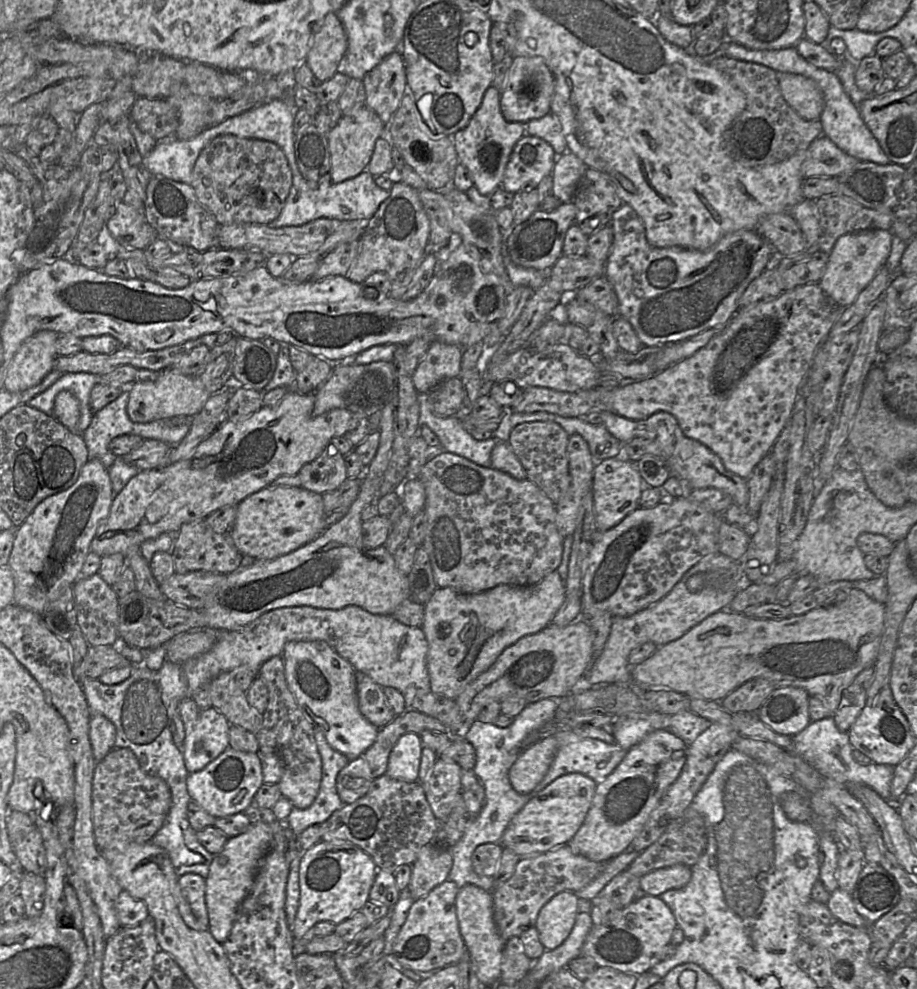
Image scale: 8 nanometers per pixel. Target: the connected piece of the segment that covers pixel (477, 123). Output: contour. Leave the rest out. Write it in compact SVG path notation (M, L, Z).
M492 85L468 125L452 137L459 162L471 173L473 183L482 195L490 196L500 188L506 166L517 142L525 135L525 124L508 122L500 106L500 92Z

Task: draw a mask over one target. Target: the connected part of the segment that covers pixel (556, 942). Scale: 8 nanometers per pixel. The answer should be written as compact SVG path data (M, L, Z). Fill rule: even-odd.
M563 891L541 908L535 928L546 950L559 947L570 935L578 914L578 900L575 893Z

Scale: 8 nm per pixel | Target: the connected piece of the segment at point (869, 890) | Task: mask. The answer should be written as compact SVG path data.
M865 862L852 891L856 911L874 924L901 899L895 878L879 863Z

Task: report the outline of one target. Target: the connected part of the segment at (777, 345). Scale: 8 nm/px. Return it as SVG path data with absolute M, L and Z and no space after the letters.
M819 283L800 285L775 298L739 308L723 329L703 348L646 379L625 381L616 387L597 387L576 393L545 387L526 387L521 400L505 411L543 411L562 417L581 417L593 411L610 411L636 420L645 419L659 411L668 412L676 418L685 436L698 441L716 454L726 470L747 479L789 424L814 355L843 309L826 295Z

